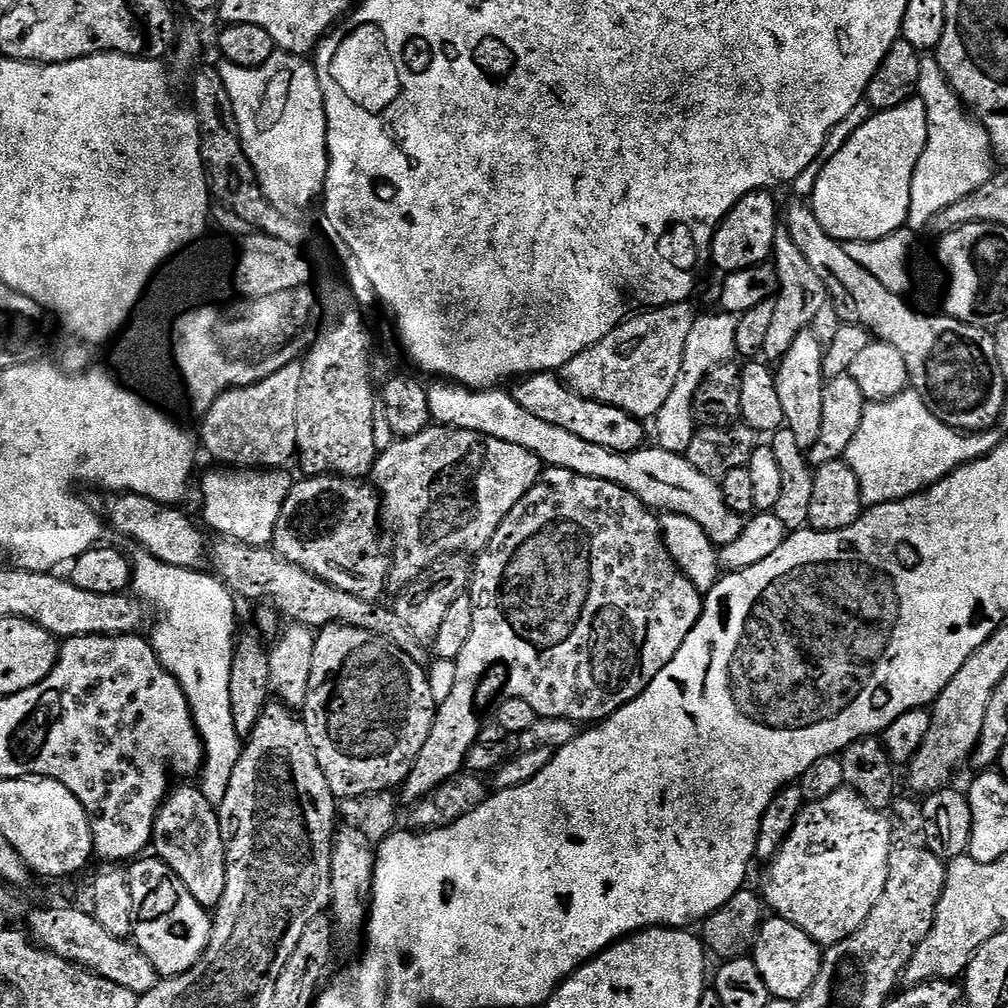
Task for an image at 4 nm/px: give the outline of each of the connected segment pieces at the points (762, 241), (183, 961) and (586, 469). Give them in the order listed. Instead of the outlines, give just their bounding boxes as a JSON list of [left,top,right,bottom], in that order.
[[710,191,778,273],[127,858,212,977],[427,382,745,546]]

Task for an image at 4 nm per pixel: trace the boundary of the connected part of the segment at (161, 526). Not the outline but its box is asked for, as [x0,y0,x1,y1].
[104,493,210,571]

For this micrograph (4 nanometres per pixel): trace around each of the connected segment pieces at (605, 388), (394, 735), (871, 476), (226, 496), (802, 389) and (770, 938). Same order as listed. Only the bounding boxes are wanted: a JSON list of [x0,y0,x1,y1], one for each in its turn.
[[562,303,698,418],[302,624,437,798],[847,390,1006,505],[200,470,294,548],[775,330,826,450],[750,915,821,1002]]

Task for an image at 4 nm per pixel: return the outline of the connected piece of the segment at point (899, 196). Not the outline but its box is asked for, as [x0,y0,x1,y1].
[810,98,927,242]

